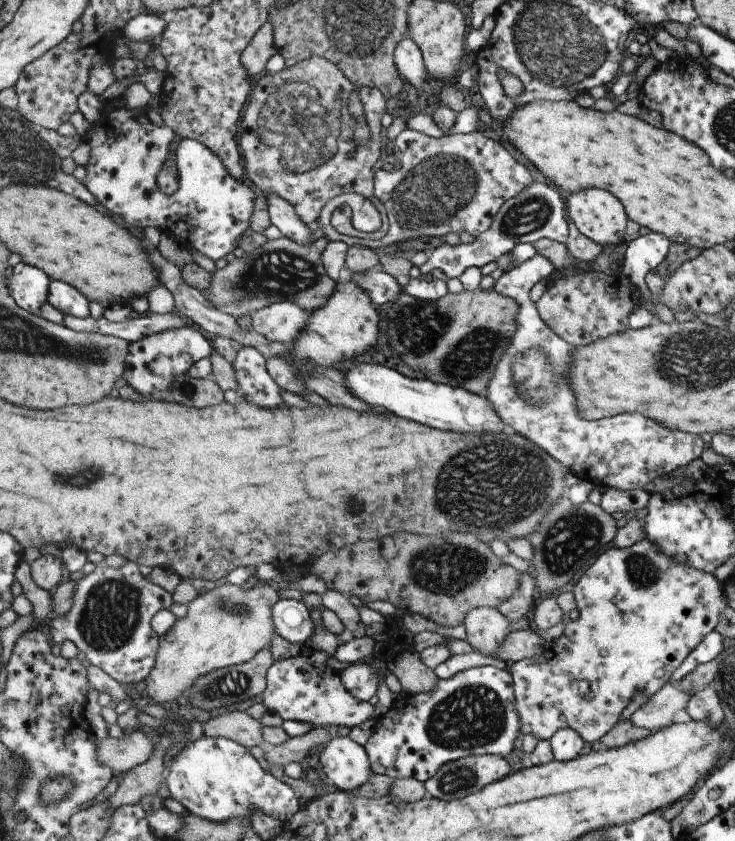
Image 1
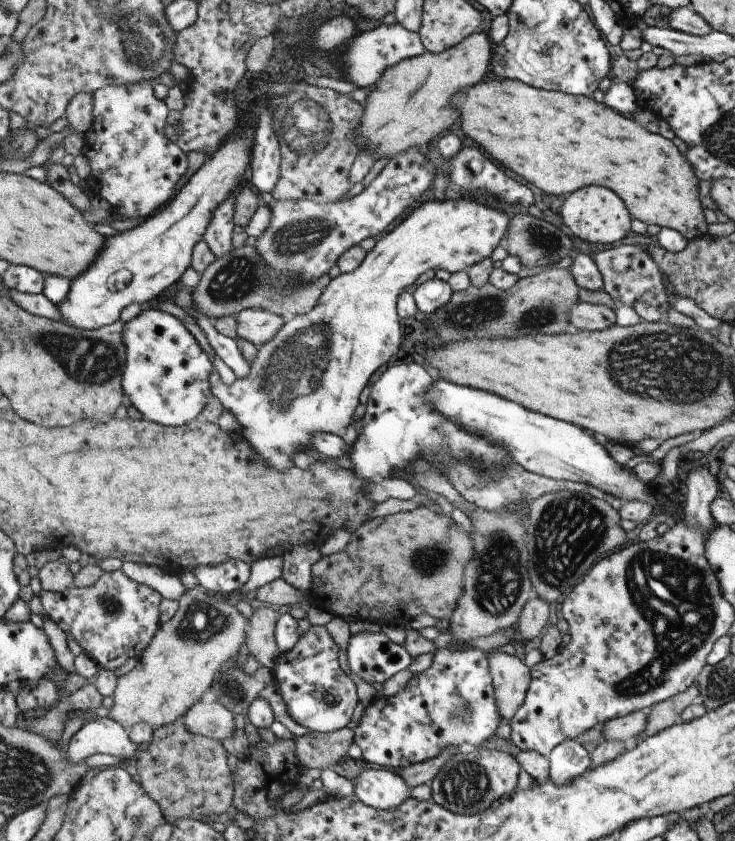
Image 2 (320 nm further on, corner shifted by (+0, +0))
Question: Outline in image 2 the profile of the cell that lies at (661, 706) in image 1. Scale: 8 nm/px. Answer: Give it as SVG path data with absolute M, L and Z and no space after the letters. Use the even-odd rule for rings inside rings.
M641 710L630 712L622 717L615 717L598 728L605 741L613 739L621 741L626 750L635 746L636 736L643 732L645 723L646 710Z

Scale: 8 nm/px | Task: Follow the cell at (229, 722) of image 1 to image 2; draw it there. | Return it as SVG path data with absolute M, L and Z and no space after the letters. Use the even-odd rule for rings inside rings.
M218 700L212 703L199 701L185 716L186 727L196 735L222 741L233 736L236 729L236 714Z

